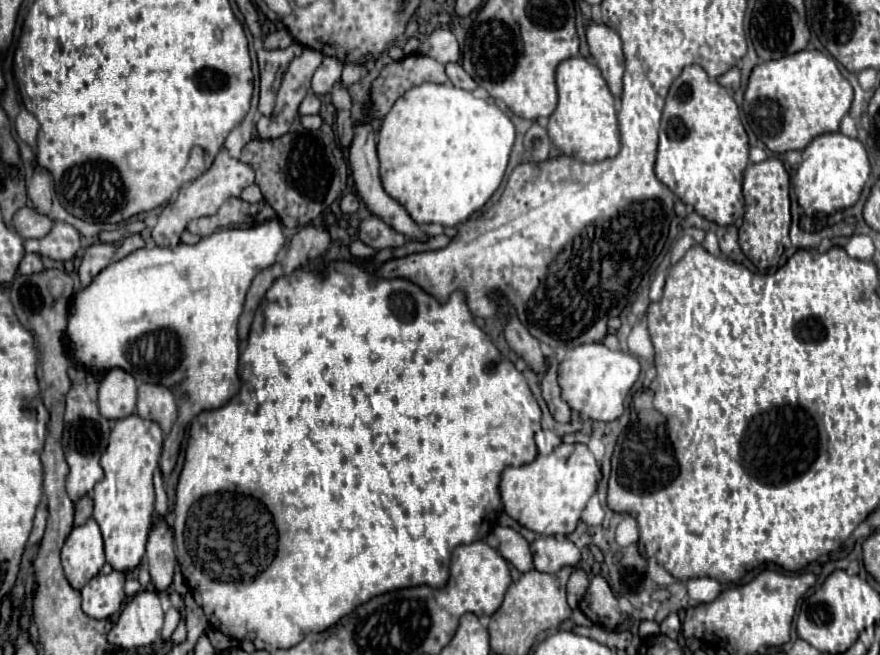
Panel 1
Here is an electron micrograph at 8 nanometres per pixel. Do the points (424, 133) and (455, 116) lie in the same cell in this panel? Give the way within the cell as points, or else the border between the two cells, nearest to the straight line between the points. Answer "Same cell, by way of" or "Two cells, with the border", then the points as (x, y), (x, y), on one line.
Same cell, by way of (453, 122)

